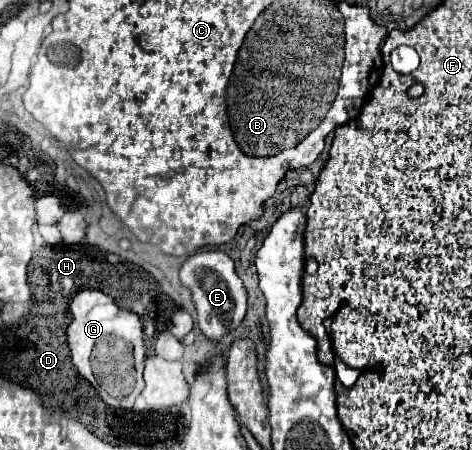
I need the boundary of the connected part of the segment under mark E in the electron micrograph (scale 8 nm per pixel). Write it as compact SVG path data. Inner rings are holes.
M206 250L190 256L180 268L180 280L192 292L198 326L206 338L218 340L226 332L238 328L246 314L246 290L234 270L234 260L226 252Z

